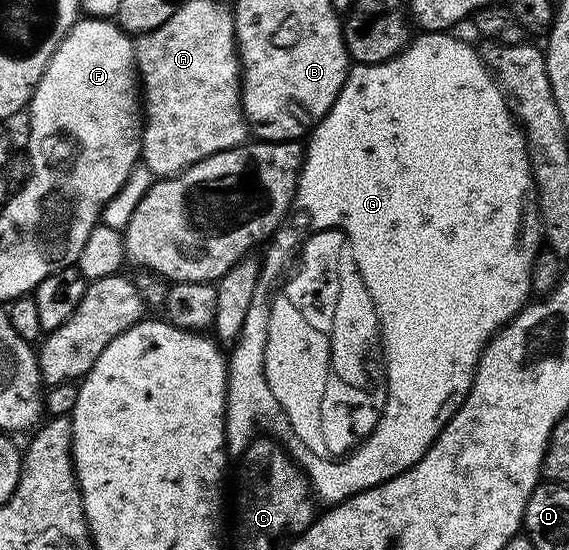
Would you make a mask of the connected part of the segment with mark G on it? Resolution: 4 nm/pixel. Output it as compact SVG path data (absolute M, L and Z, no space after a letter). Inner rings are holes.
M430 31L430 32L427 32L427 33L420 33L420 34L417 34L417 36L418 36L418 37L417 37L417 39L416 39L416 36L415 36L415 38L413 38L413 39L412 39L412 40L411 40L411 42L409 42L409 44L408 44L408 46L407 46L407 47L405 47L405 48L404 48L404 50L403 50L403 51L401 51L401 52L400 52L400 54L399 54L399 55L396 55L396 56L395 56L395 57L394 57L394 58L392 58L392 59L391 59L391 60L390 60L390 61L382 61L382 62L381 62L381 63L361 63L361 64L359 64L359 65L356 65L356 66L353 66L353 67L352 67L352 68L351 68L351 70L349 70L349 72L348 72L348 76L347 76L347 77L346 77L346 81L345 81L345 82L344 82L344 84L343 84L343 85L342 85L342 89L341 89L341 90L340 90L340 92L339 92L339 93L338 93L338 97L337 97L337 98L336 98L336 100L335 100L335 101L334 101L334 105L333 105L333 106L332 106L332 108L331 108L331 109L329 109L329 110L328 110L328 111L327 111L327 113L326 113L326 114L324 114L324 115L323 115L323 117L322 117L322 118L321 118L321 119L320 119L320 121L319 121L319 123L317 123L317 124L316 124L316 126L315 126L315 127L313 127L313 128L312 128L312 130L311 130L311 132L310 132L310 134L309 134L309 135L308 135L308 136L307 136L307 139L306 139L306 146L305 146L305 147L304 147L304 164L303 164L303 165L302 165L302 169L301 169L301 170L300 170L300 180L299 180L299 181L298 181L298 185L297 185L297 186L296 186L296 196L295 196L295 197L294 197L294 201L293 201L293 202L292 202L292 210L291 210L291 211L289 211L289 212L288 212L288 214L287 214L287 216L286 216L286 218L285 218L285 219L284 219L284 220L283 220L283 223L282 223L282 226L281 226L281 227L280 227L280 228L279 228L279 230L277 230L277 231L276 231L276 232L275 232L275 235L276 235L276 234L277 234L277 235L276 235L276 240L274 240L274 241L273 241L273 243L272 243L272 244L270 244L270 245L269 245L269 247L268 247L268 256L266 256L266 257L265 257L265 256L263 256L263 259L262 259L262 266L261 266L261 268L260 268L260 280L259 280L259 281L258 281L258 285L257 285L257 286L256 286L256 292L255 292L255 293L254 293L254 301L253 301L253 302L252 302L252 304L251 304L251 305L250 305L250 313L246 313L246 321L245 321L245 322L244 322L244 328L243 328L243 329L242 329L242 330L241 330L241 331L240 331L240 338L239 338L239 339L237 339L237 340L236 340L236 342L235 342L235 344L234 344L234 346L233 346L233 347L232 347L232 348L231 348L231 351L232 351L232 350L233 350L233 351L232 351L232 355L231 355L231 351L230 351L230 362L229 362L229 363L228 363L228 404L227 404L227 405L226 405L226 409L225 409L225 410L224 410L224 442L225 442L225 444L226 444L226 446L227 446L227 449L228 449L228 454L229 454L229 456L232 456L232 457L239 457L239 456L241 456L241 455L243 455L243 454L244 454L244 451L245 451L245 450L246 450L246 448L247 448L247 447L248 447L248 445L249 445L249 443L251 443L251 442L252 442L252 440L253 440L253 439L255 439L255 438L257 438L257 435L258 435L258 428L257 428L257 427L256 427L256 415L264 415L264 411L272 411L272 407L276 407L276 403L279 403L279 408L280 408L280 409L281 409L281 412L282 412L282 413L284 413L284 414L285 414L285 417L286 417L286 421L290 421L290 424L291 424L291 428L293 428L293 429L294 429L294 433L298 433L298 437L299 437L299 438L300 438L300 439L304 439L304 444L307 444L307 445L308 445L308 446L312 446L312 452L314 452L314 458L313 458L313 459L312 459L312 463L328 463L328 477L340 477L340 479L352 479L352 493L353 493L353 495L357 495L357 494L358 494L358 493L362 493L362 492L363 492L363 491L365 491L365 490L366 490L366 489L370 489L370 488L371 488L371 487L376 487L376 486L378 486L378 485L379 485L379 484L380 484L380 483L385 483L385 481L387 481L387 480L388 480L388 479L392 479L392 478L394 478L394 476L396 476L396 475L400 475L400 474L401 474L401 473L402 473L402 472L403 472L403 471L405 471L405 470L406 470L406 469L410 469L410 468L411 468L411 467L412 467L412 466L413 466L413 465L414 465L414 464L416 464L416 462L417 462L417 461L418 461L418 460L420 460L420 459L421 459L421 457L423 457L423 455L425 455L425 453L427 453L427 451L428 451L428 450L429 450L429 449L431 449L431 448L432 448L432 444L433 444L433 443L435 443L435 441L436 441L436 438L437 438L437 437L438 437L438 433L442 433L442 429L443 429L443 428L444 428L444 427L445 427L445 426L446 426L446 424L447 424L447 423L448 423L448 422L450 422L450 420L451 420L451 419L452 419L452 415L453 415L453 413L455 413L455 411L457 411L457 410L458 410L458 408L460 408L460 406L461 406L461 405L463 405L463 403L464 403L464 398L465 398L465 397L467 397L467 395L468 395L468 394L469 394L469 393L470 393L470 389L471 389L471 388L472 388L472 382L473 382L473 381L474 381L474 377L475 377L475 376L476 376L476 366L477 366L477 365L478 365L478 361L479 361L479 360L480 360L480 355L481 355L481 354L482 354L482 352L483 352L483 351L484 351L484 347L485 347L485 346L486 346L486 345L487 345L487 344L488 344L488 342L489 342L489 341L491 341L491 340L492 340L492 336L493 336L493 335L495 335L495 334L496 334L496 332L497 332L497 331L499 331L499 330L500 330L500 328L501 328L501 327L505 327L505 325L507 325L507 323L508 323L508 322L510 322L510 321L511 321L511 319L512 319L512 316L513 316L513 315L517 315L517 313L519 313L519 312L520 312L520 310L521 310L521 309L522 309L522 308L524 308L524 306L525 306L525 305L526 305L526 304L527 304L527 303L528 303L528 302L529 302L529 299L530 299L530 296L528 296L528 294L530 294L530 293L531 293L531 291L532 291L532 266L534 266L534 265L535 265L535 263L536 263L536 254L538 254L538 253L539 253L539 251L540 251L540 247L541 247L541 251L542 251L542 236L541 236L541 234L540 234L540 221L539 221L539 218L538 218L538 216L537 216L537 213L536 213L536 186L535 186L535 185L534 185L534 181L533 181L533 180L532 180L532 170L531 170L531 169L530 169L530 161L529 161L529 160L528 160L528 146L527 146L527 145L526 145L526 141L525 141L525 140L524 140L524 132L523 132L523 131L521 131L521 129L520 129L520 124L519 124L519 123L517 123L517 121L516 121L516 117L515 117L515 115L513 115L513 114L512 114L512 110L511 110L511 109L509 109L509 107L508 107L508 100L507 100L507 99L505 99L505 97L504 97L504 94L503 94L503 93L501 93L501 92L500 92L500 87L499 87L499 85L498 85L498 84L496 84L496 80L495 80L495 79L493 79L493 78L492 78L492 75L491 75L491 74L490 74L490 72L488 72L488 68L487 68L487 67L485 67L485 65L484 65L484 60L483 60L483 58L482 58L482 55L481 55L481 52L480 52L480 51L479 51L479 50L477 50L477 51L475 51L475 49L474 49L474 48L472 48L472 47L471 47L471 45L470 45L470 44L468 44L468 43L467 43L467 41L466 41L466 40L464 40L464 39L459 39L459 37L458 37L458 36L456 36L456 35L452 35L452 34L456 34L456 33L449 33L449 32L448 32L448 31ZM334 237L336 237L336 238L338 238L338 239L340 239L340 241L341 241L341 243L340 243L340 247L332 247L332 238L334 238ZM295 255L297 255L297 257L298 257L298 258L300 258L300 264L298 264L298 265L297 265L297 267L296 267L296 272L294 272L294 273L293 273L293 275L292 275L292 258L294 258L294 257L295 257Z

